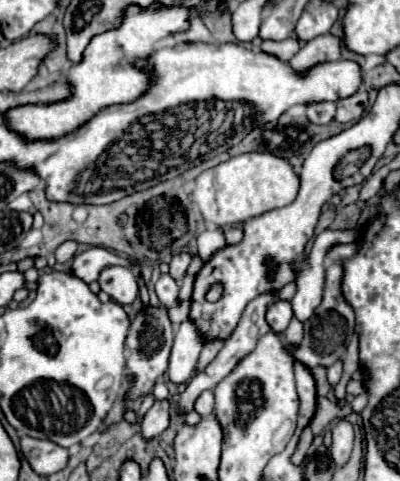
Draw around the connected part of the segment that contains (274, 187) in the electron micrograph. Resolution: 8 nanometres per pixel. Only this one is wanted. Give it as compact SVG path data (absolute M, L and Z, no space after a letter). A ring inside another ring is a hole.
M269 152L235 156L211 170L205 170L195 182L195 204L199 206L205 222L219 228L243 224L249 218L261 216L273 208L287 206L289 202L293 202L299 190L299 174L293 170L293 166Z

